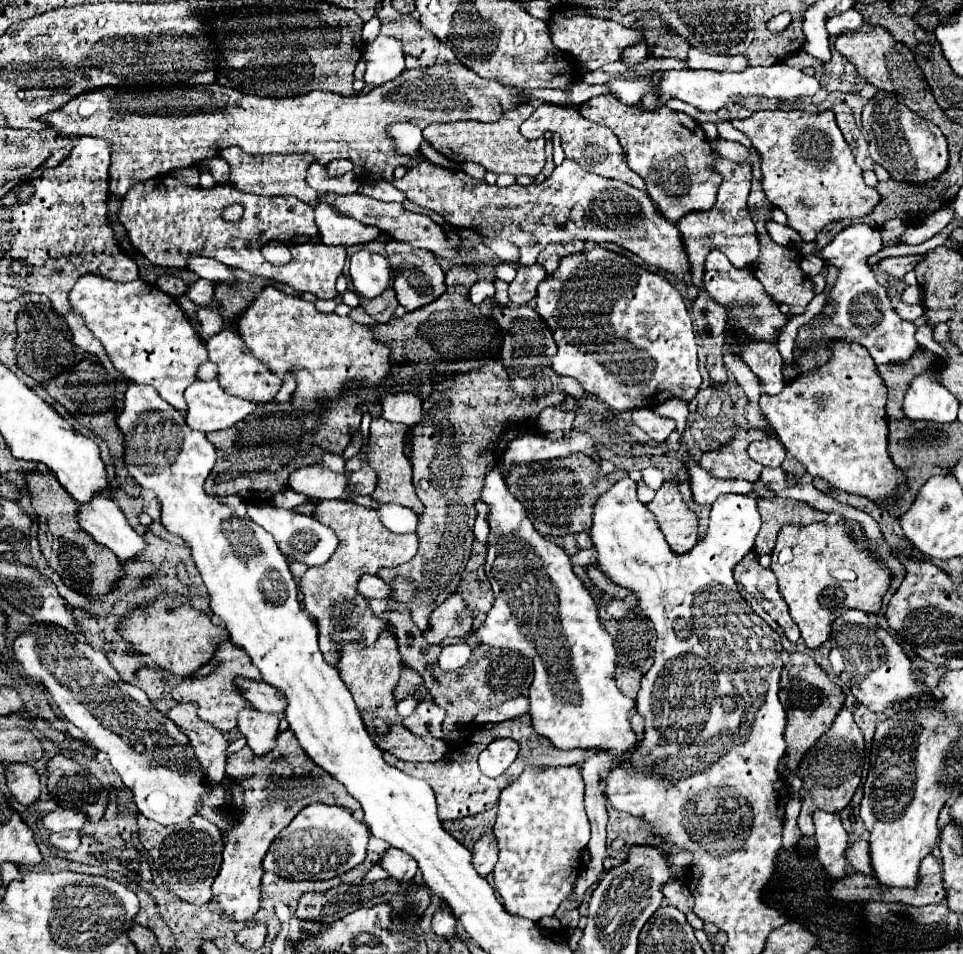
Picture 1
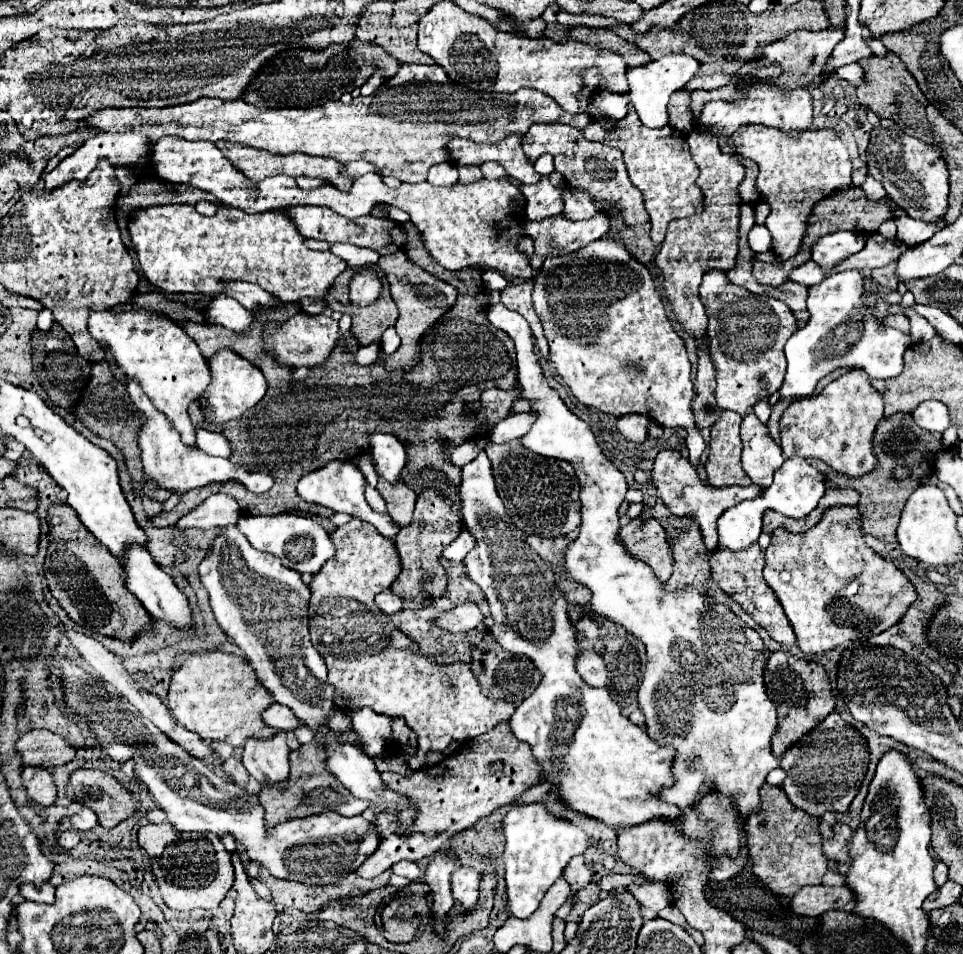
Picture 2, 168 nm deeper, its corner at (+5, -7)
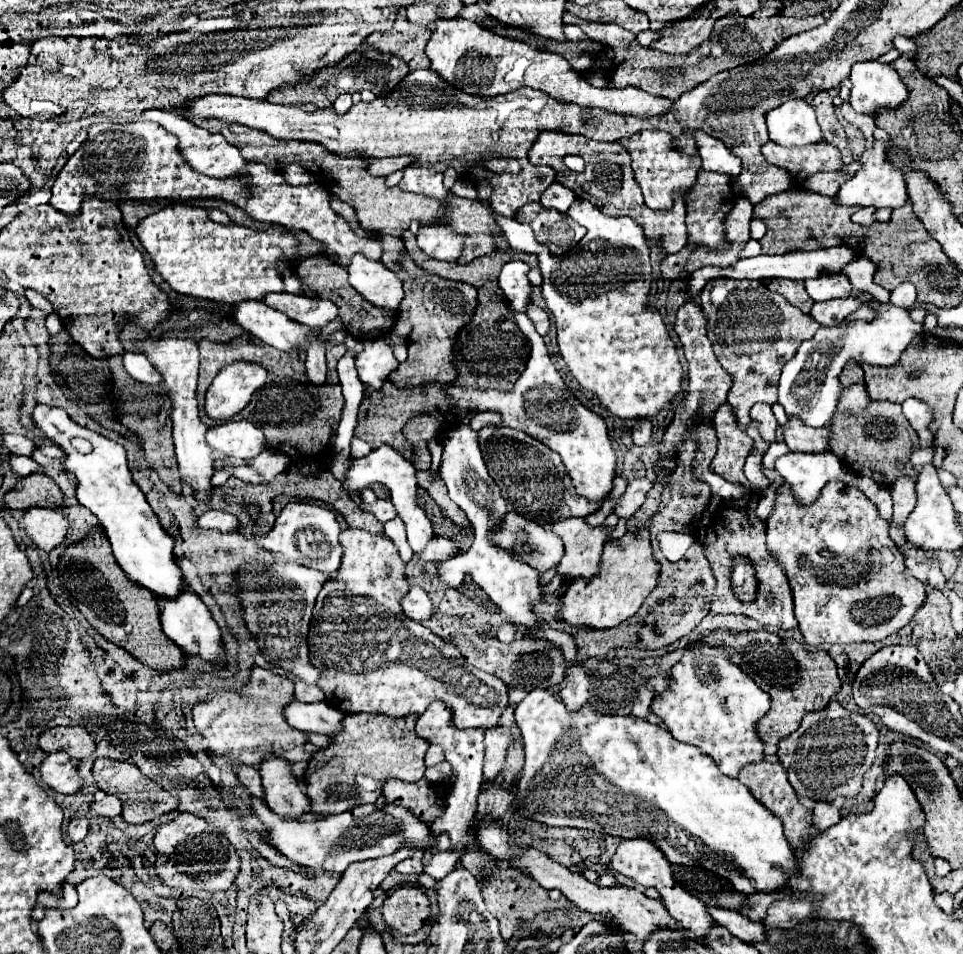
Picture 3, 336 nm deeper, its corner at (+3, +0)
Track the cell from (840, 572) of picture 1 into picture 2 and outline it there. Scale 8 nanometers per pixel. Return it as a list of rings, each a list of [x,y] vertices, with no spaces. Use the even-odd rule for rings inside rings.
[[[838,506],[826,510],[824,518],[804,534],[790,534],[788,530],[780,528],[772,534],[772,542],[764,554],[764,580],[778,596],[798,638],[798,646],[808,656],[822,654],[858,636],[870,638],[882,630],[888,630],[916,600],[914,586],[902,574],[902,570],[880,558],[870,546],[864,544],[858,516],[860,512],[854,506]]]

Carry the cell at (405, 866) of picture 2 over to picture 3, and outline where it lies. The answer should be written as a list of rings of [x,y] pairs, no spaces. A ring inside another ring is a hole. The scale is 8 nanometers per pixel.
[[[404,859],[404,861],[402,861],[402,863],[398,863],[394,869],[396,869],[398,873],[420,875],[420,873],[424,871],[424,865],[422,865],[422,861],[418,861],[418,859]]]

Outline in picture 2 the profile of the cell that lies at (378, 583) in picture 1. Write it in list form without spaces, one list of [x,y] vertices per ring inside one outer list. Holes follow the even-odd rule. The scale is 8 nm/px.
[[[384,590],[380,594],[376,594],[376,606],[384,612],[384,614],[394,614],[400,612],[404,608],[404,600],[396,594],[392,594],[390,590]]]

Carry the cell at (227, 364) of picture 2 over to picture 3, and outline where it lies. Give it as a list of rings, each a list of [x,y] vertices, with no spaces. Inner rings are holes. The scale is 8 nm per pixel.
[[[254,363],[226,365],[206,393],[206,413],[212,419],[230,419],[240,413],[252,393],[266,381],[266,369]]]

